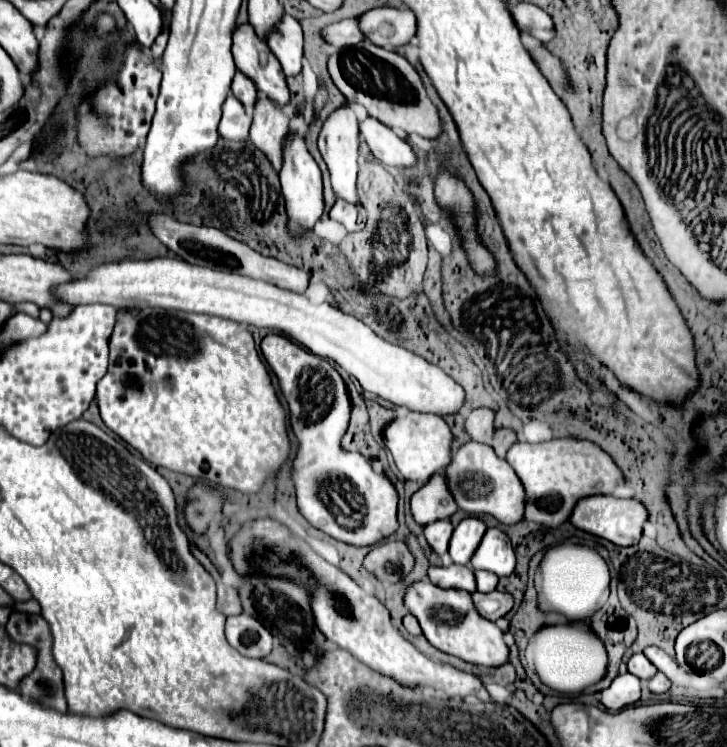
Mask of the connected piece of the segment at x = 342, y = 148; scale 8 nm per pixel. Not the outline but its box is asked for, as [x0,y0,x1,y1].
[318,104,358,202]

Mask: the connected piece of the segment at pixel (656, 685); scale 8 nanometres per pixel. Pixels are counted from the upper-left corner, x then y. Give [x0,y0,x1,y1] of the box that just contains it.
[646,672,672,694]

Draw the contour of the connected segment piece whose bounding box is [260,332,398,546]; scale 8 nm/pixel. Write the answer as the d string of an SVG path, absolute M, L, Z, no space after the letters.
M266 334L260 348L280 380L290 406L292 430L300 440L292 470L300 514L314 528L354 546L370 546L394 534L398 530L398 492L394 484L384 474L376 474L362 454L346 452L340 446L350 422L350 398L342 376L328 360L300 348L282 334Z

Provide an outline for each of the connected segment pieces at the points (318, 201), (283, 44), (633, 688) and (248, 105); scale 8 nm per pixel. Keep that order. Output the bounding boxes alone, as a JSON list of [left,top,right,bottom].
[[280,132,324,236],[266,14,302,76],[600,674,640,710],[232,72,258,110]]

